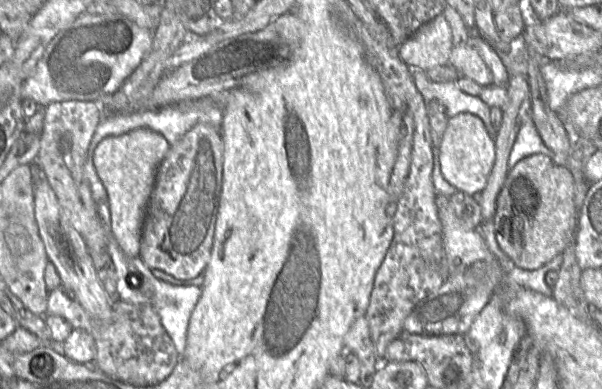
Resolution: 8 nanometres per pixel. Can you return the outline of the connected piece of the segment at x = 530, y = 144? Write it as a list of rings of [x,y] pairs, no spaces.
[[[529,113],[523,120],[512,145],[508,159],[508,170],[511,170],[521,159],[534,154],[544,154],[558,165],[566,166],[568,164],[568,155],[557,154],[543,143],[532,115]]]

